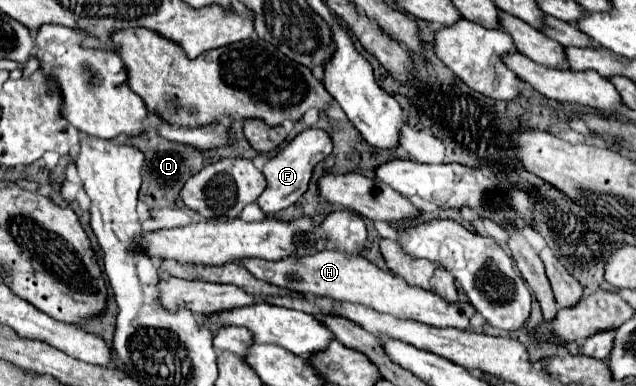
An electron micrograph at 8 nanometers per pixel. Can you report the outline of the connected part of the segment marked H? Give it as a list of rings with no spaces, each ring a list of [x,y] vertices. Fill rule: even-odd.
[[[338,250],[318,252],[316,256],[304,256],[304,258],[288,256],[276,262],[242,260],[242,264],[258,280],[264,280],[268,284],[274,284],[292,292],[300,292],[306,296],[326,296],[326,298],[332,298],[334,302],[352,302],[352,304],[358,304],[364,298],[364,306],[382,314],[390,314],[402,320],[416,320],[416,322],[438,326],[438,328],[470,330],[470,318],[474,314],[474,308],[468,302],[450,304],[432,292],[426,292],[422,288],[412,288],[402,278],[382,272],[378,266],[374,266],[366,258],[364,258],[364,278],[356,260],[350,256],[344,256]]]

